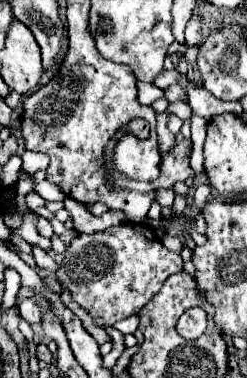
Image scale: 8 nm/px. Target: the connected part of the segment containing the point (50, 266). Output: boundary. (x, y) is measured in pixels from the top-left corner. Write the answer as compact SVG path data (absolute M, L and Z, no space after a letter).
M32 245L32 257L34 257L38 269L48 269L48 271L52 271L52 273L58 269L58 263L56 263L44 249L40 249L40 247L36 247L36 245Z

